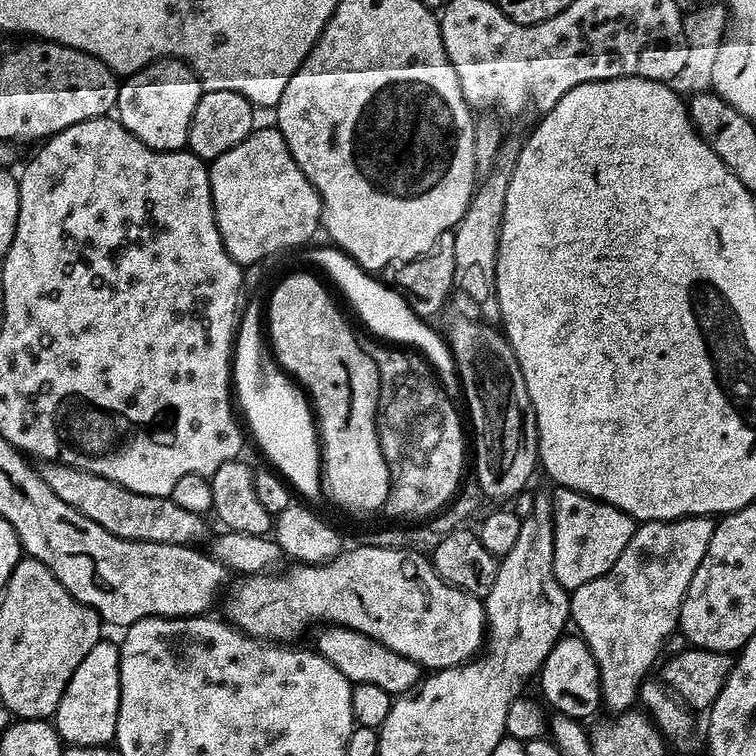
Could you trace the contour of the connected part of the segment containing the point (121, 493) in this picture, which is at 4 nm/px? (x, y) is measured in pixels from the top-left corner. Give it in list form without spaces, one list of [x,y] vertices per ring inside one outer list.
[[[44,462],[38,471],[42,482],[66,502],[74,510],[78,510],[86,518],[98,522],[102,530],[110,530],[118,538],[141,540],[142,542],[162,542],[163,544],[195,545],[196,539],[204,532],[204,516],[190,514],[190,510],[182,510],[178,502],[167,496],[151,496],[126,490],[118,482],[110,482],[98,474],[83,472],[65,464]]]

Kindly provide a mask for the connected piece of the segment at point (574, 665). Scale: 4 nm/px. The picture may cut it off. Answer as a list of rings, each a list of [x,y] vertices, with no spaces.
[[[565,634],[556,641],[556,645],[546,654],[546,662],[538,673],[540,692],[548,699],[547,707],[559,715],[568,716],[572,720],[587,721],[587,716],[595,714],[602,708],[602,685],[600,671],[596,665],[594,654],[588,643],[576,634]]]

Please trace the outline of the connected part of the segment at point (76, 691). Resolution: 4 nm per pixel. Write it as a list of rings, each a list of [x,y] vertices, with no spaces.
[[[102,638],[94,650],[82,658],[78,670],[74,670],[74,678],[70,678],[62,694],[62,702],[58,702],[54,727],[65,745],[108,746],[116,739],[119,709],[120,649],[115,643],[111,644],[108,638]]]

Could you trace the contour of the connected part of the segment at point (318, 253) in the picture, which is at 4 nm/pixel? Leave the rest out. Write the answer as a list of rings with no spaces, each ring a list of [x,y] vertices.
[[[334,246],[327,247],[310,251],[308,258],[330,276],[331,280],[354,306],[367,328],[378,335],[375,337],[383,341],[402,346],[414,344],[429,367],[434,368],[433,373],[443,392],[453,400],[461,399],[463,392],[460,386],[460,376],[456,373],[456,362],[443,335],[437,329],[435,331],[428,326],[429,323],[419,317],[391,285],[386,286],[376,280],[378,278],[375,275],[365,271],[348,253],[344,253]]]

